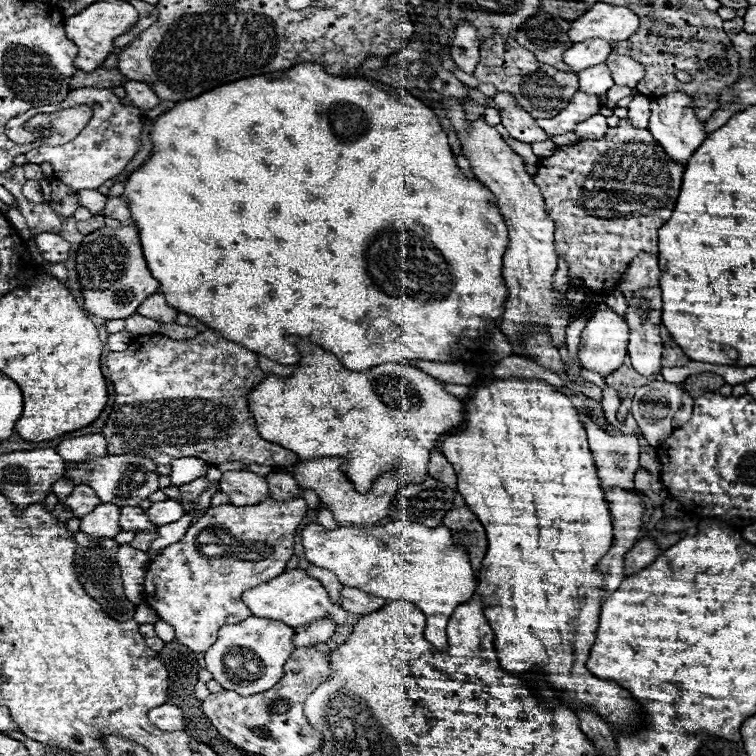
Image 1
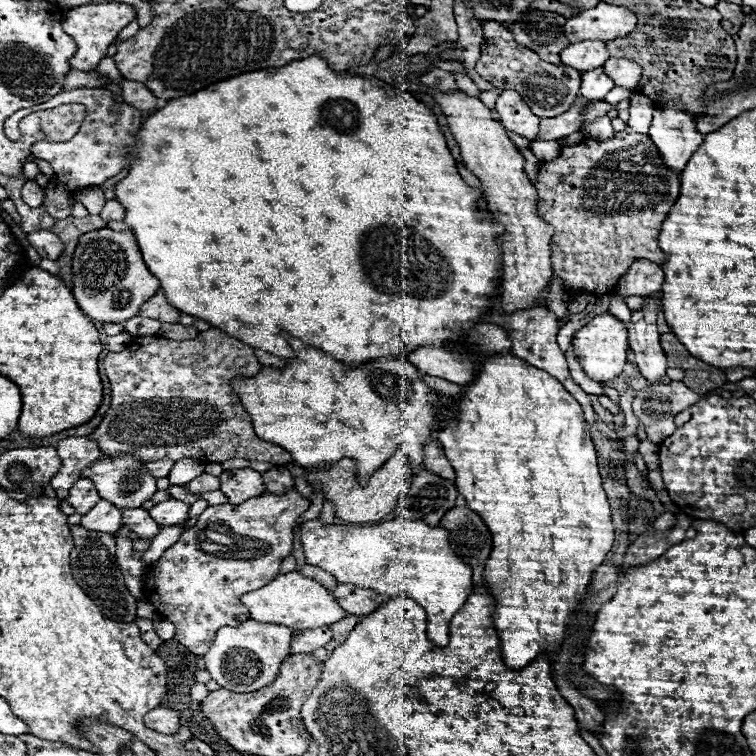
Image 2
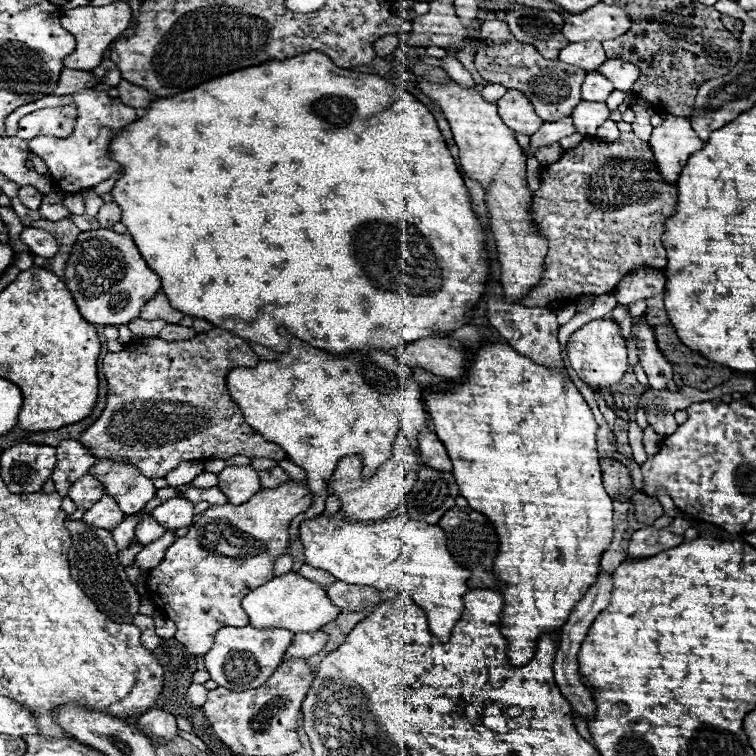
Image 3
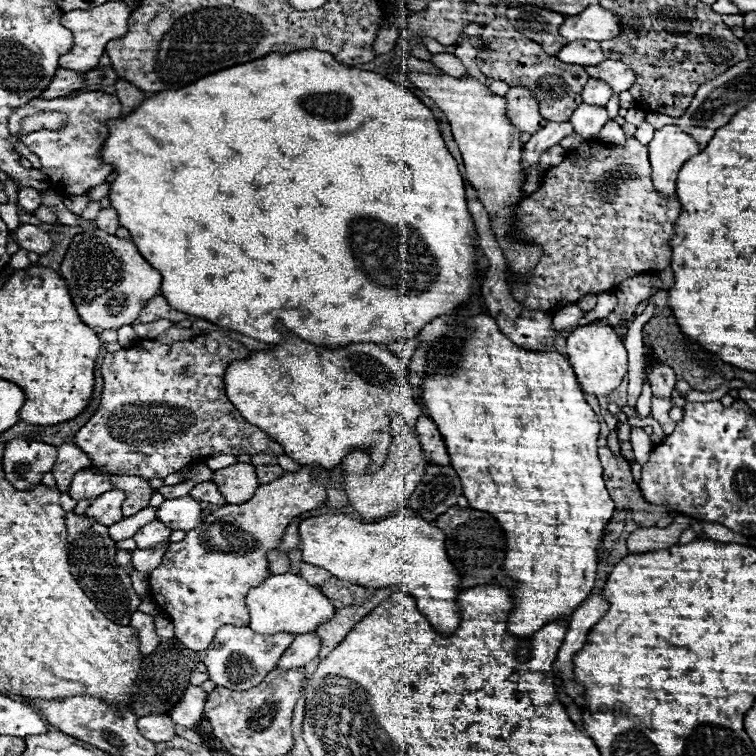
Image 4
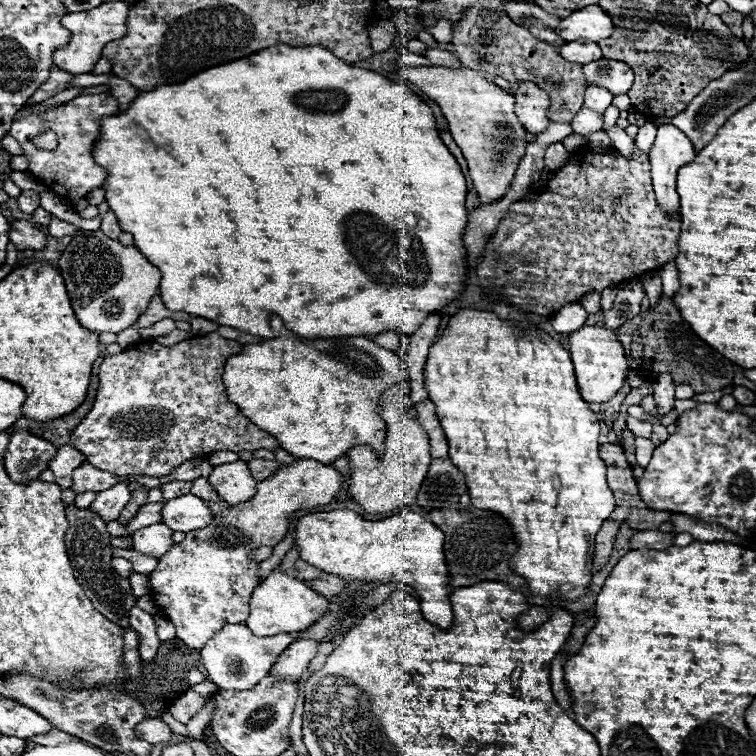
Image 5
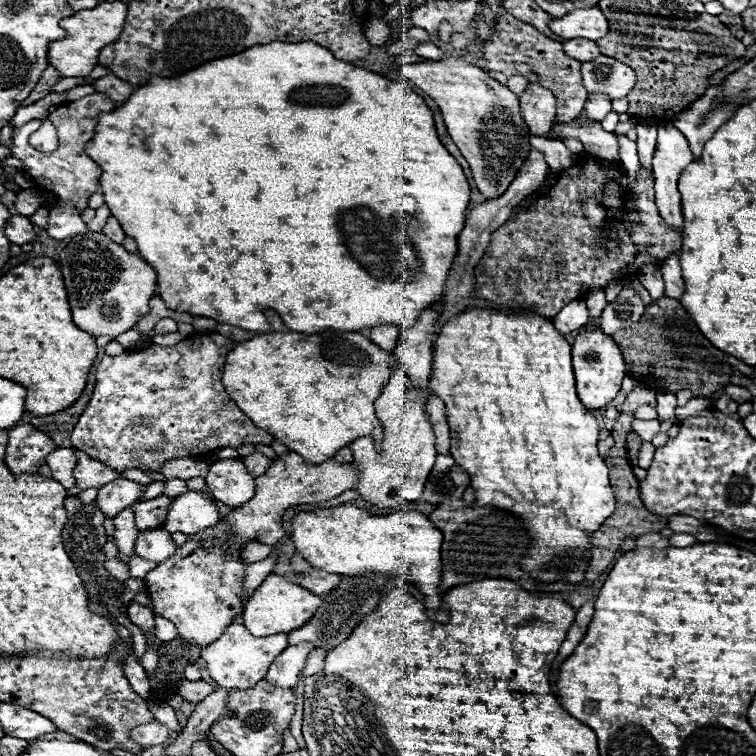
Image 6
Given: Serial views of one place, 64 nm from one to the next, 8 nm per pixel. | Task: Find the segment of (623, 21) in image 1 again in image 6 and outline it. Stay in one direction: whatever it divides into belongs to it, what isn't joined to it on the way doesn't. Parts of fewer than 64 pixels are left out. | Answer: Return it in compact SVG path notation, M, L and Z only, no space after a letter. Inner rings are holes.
M594 6L580 12L570 12L558 20L552 20L550 30L564 40L574 40L574 38L598 40L610 32L610 24L602 14L602 10Z

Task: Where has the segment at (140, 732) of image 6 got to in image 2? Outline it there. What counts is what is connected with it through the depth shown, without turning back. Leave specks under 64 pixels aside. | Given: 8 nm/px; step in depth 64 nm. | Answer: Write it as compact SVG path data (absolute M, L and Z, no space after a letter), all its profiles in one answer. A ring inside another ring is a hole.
M158 706L144 716L144 724L150 724L160 734L176 734L180 730L180 712Z

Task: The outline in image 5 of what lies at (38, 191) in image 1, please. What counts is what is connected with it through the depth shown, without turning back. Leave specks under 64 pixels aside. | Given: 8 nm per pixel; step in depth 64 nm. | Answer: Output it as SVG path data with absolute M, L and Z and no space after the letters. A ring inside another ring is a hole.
M22 190L22 194L18 196L18 206L20 206L22 212L32 214L40 206L38 192L34 192L34 190Z

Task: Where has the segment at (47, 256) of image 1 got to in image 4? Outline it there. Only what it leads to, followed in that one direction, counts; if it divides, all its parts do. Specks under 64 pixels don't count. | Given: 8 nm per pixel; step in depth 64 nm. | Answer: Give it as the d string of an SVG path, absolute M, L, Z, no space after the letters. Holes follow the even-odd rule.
M20 224L20 228L14 232L16 242L20 248L36 254L48 254L52 250L52 238L48 232L44 232L38 226L32 224Z

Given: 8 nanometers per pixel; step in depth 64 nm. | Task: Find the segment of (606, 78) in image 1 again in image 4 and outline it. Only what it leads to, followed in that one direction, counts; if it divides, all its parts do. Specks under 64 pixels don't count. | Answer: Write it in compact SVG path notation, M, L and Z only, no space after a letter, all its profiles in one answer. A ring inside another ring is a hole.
M588 78L588 82L582 88L582 98L586 104L594 104L594 106L606 106L606 102L610 100L614 92L610 92L608 84L602 84L602 80L594 80Z

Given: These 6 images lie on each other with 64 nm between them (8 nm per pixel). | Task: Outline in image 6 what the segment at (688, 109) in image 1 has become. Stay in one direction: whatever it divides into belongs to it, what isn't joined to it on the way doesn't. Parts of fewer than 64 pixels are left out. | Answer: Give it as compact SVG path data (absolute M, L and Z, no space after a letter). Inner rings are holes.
M662 124L658 128L658 142L652 158L652 172L654 172L654 188L656 188L656 206L660 210L660 216L674 226L678 232L682 232L682 208L680 208L680 192L678 192L678 178L680 172L694 160L688 140L674 128L672 124Z

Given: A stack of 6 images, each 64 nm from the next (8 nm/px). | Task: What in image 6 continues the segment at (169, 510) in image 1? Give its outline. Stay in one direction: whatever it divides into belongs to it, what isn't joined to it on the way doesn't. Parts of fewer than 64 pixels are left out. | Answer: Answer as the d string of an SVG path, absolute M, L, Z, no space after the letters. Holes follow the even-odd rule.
M186 492L170 504L170 512L166 514L164 528L168 532L184 532L196 534L218 520L218 508L214 500L200 492Z

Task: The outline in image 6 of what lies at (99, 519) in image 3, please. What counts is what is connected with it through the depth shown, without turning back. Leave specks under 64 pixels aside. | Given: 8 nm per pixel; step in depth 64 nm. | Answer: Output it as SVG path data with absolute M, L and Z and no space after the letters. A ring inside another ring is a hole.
M118 478L98 490L96 504L98 508L102 508L102 514L106 518L114 518L118 512L138 502L142 498L142 492L144 492L142 484L136 484L126 478Z

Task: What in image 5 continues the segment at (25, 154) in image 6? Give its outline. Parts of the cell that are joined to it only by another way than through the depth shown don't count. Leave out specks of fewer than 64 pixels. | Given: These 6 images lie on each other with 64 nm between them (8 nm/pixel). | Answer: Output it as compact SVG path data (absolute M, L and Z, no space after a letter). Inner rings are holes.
M108 92L84 94L66 104L52 106L50 110L46 110L44 116L28 114L28 116L22 116L20 120L14 120L12 128L10 128L10 136L14 136L22 144L26 158L30 162L28 170L42 184L52 188L56 194L70 198L68 200L70 204L76 204L76 202L80 202L82 196L86 196L94 188L100 188L108 176L106 168L102 168L94 162L92 150L94 150L94 144L100 140L100 120L104 116L118 114L118 110L120 110L118 100L114 100L114 96L110 96ZM46 130L54 130L58 136L58 146L54 150L36 148L32 142L38 134L42 134ZM54 218L54 220L50 220L48 230L50 230L50 234L52 234L52 236L62 238L62 236L68 236L70 232L74 232L74 230L76 230L76 226L66 224L66 222L62 222L62 220L56 220L56 218Z

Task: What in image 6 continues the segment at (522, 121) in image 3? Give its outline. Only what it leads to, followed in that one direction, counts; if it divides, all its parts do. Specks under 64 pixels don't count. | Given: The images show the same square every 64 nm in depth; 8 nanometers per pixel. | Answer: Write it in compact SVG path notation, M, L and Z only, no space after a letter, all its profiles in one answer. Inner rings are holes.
M530 82L518 98L522 108L522 118L526 120L530 134L544 136L546 132L550 132L556 110L556 98L552 96L552 92L542 88L540 84Z

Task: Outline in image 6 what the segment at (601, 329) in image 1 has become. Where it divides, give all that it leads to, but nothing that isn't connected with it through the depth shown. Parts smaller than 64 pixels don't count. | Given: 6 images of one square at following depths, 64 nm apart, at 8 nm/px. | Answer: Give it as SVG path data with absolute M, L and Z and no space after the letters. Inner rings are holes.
M602 330L576 334L572 342L572 362L574 362L578 398L588 410L600 410L616 398L622 386L622 378L626 376L626 364L612 336L604 334Z

